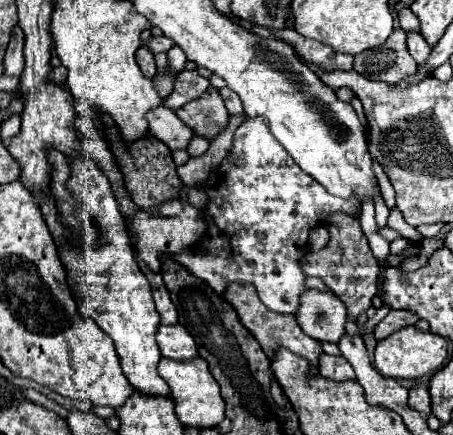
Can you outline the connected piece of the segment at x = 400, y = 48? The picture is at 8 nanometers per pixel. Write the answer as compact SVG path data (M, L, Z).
M397 27L383 45L355 55L353 69L367 79L385 81L391 85L411 77L417 70L417 63L409 55L407 33Z

